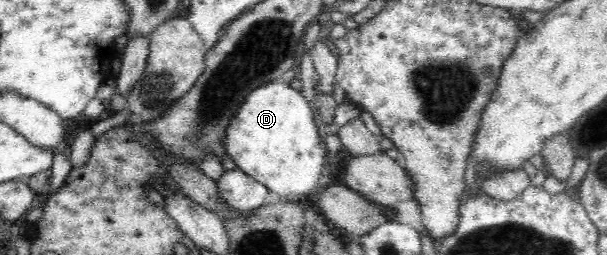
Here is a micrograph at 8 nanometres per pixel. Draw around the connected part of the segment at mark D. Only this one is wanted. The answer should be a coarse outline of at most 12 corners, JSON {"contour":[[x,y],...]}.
{"contour":[[275,81],[228,128],[240,170],[309,198],[328,151],[306,97]]}

